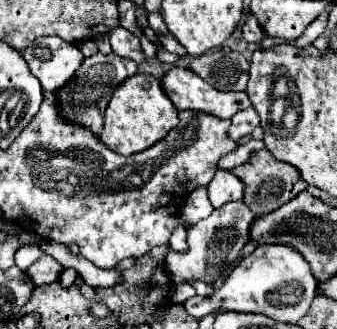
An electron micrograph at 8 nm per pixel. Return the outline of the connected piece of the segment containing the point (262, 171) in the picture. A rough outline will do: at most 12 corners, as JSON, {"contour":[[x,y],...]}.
{"contour":[[267,149],[235,167],[243,203],[261,217],[307,187]]}

